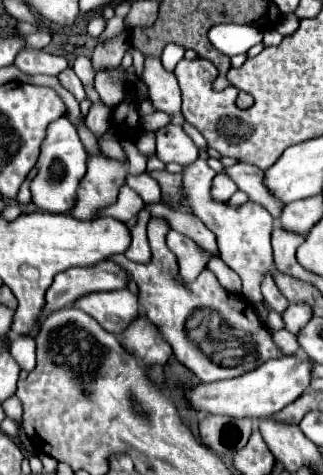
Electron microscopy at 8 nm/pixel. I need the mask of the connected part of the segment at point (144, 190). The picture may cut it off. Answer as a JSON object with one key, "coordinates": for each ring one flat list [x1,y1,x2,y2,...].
{"coordinates":[[147,171,138,176,127,175,126,183,143,197,145,203,157,203,157,201,161,201,160,186]]}

